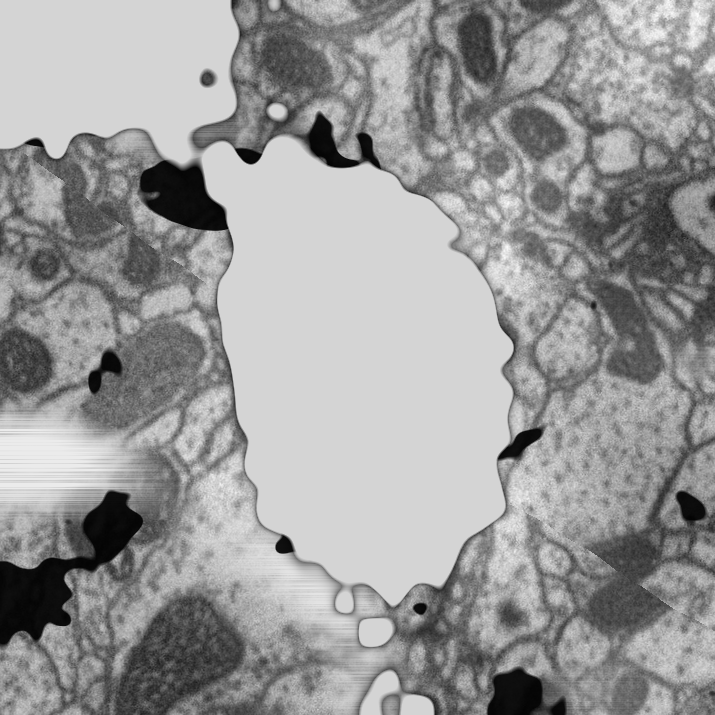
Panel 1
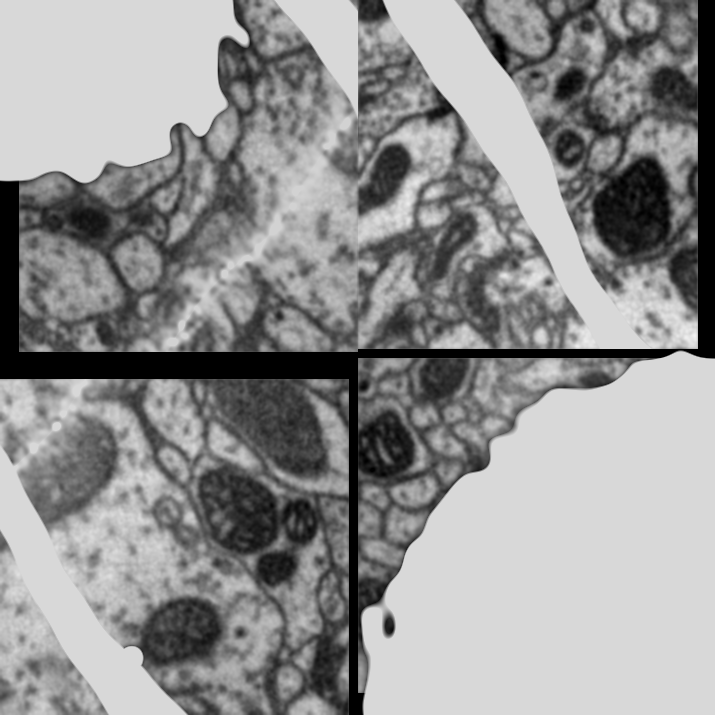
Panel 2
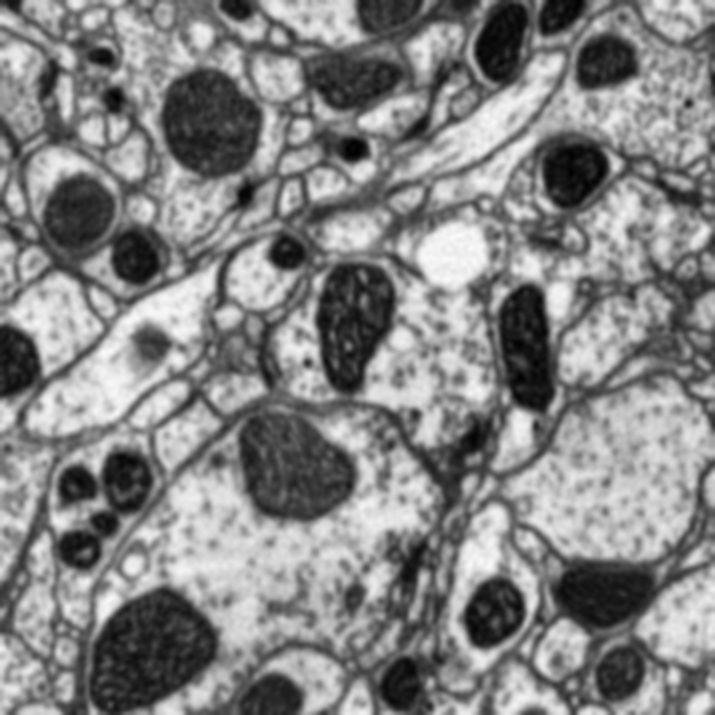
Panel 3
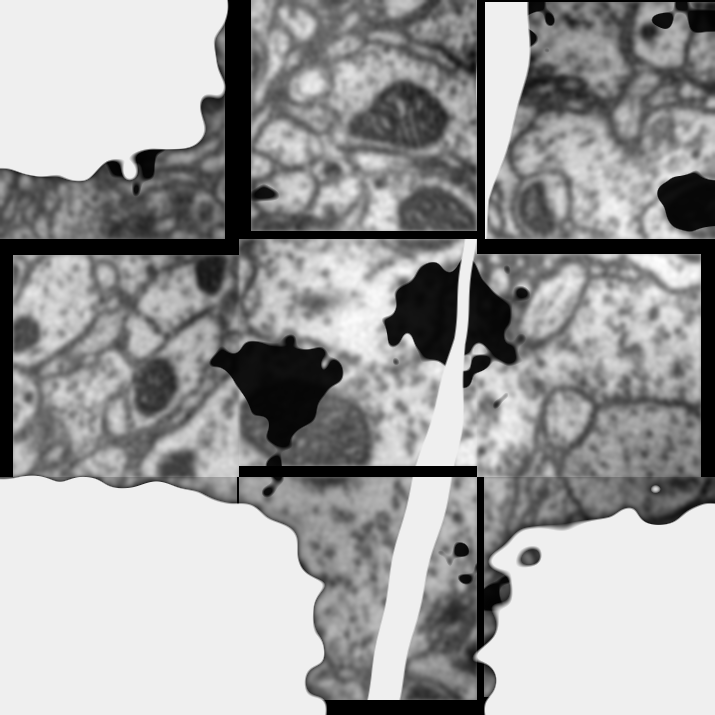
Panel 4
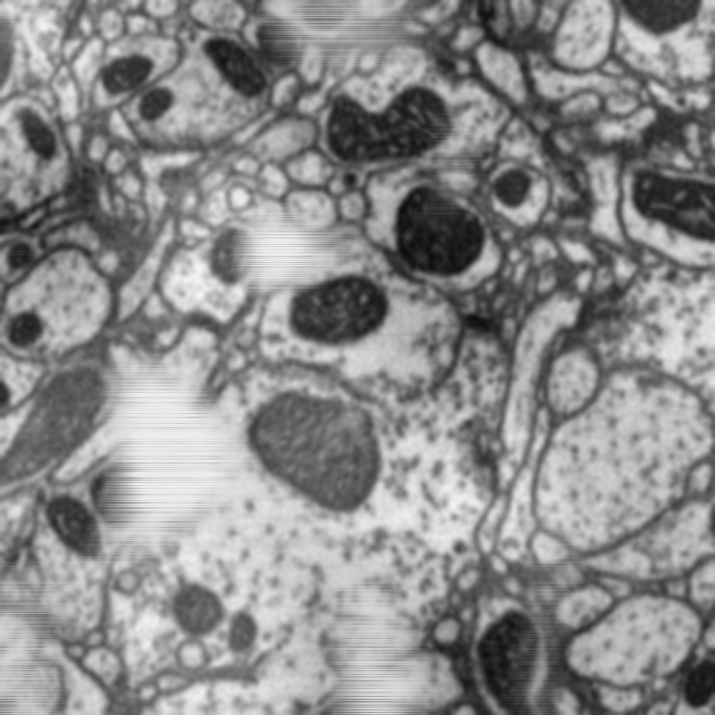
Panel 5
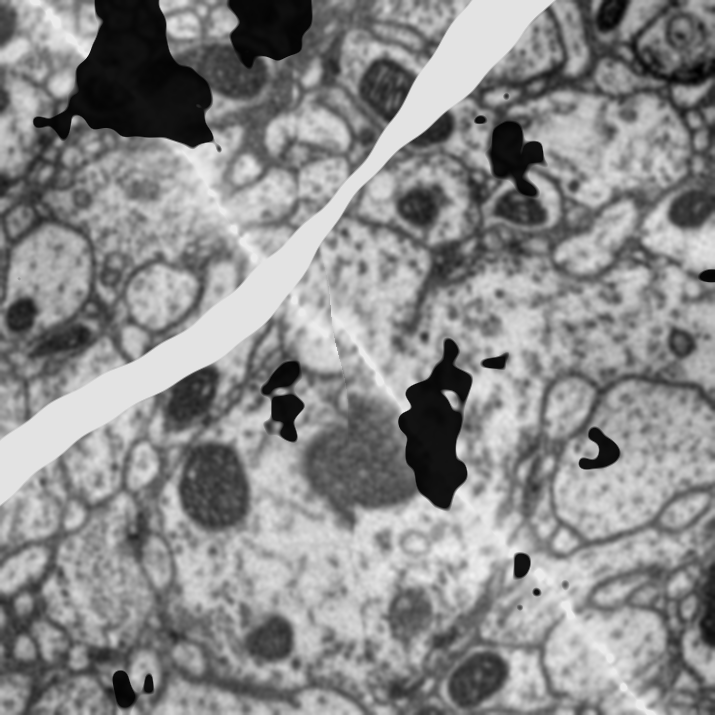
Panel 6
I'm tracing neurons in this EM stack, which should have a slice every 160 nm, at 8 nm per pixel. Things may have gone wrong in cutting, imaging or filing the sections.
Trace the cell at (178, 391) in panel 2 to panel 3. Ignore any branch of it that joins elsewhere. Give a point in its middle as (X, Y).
(181, 437)

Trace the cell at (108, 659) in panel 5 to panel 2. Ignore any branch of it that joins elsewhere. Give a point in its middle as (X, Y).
(288, 681)

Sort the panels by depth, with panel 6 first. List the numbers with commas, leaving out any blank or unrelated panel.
6, 4, 5, 2, 1, 3

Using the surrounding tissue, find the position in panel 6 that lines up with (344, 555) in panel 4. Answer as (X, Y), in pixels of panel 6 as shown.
(381, 586)

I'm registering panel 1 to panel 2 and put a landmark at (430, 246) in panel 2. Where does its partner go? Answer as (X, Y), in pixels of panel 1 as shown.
(589, 236)

